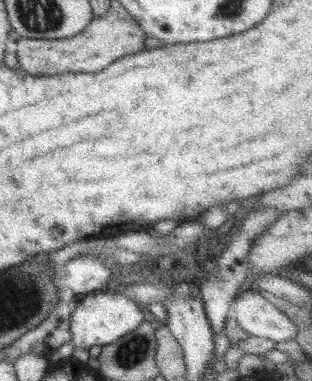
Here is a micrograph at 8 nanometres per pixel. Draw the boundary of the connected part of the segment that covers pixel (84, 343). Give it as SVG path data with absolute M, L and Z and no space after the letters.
M105 289L80 297L70 315L70 332L73 344L72 358L86 363L91 346L105 345L134 330L144 321L139 304L121 294L111 294Z

